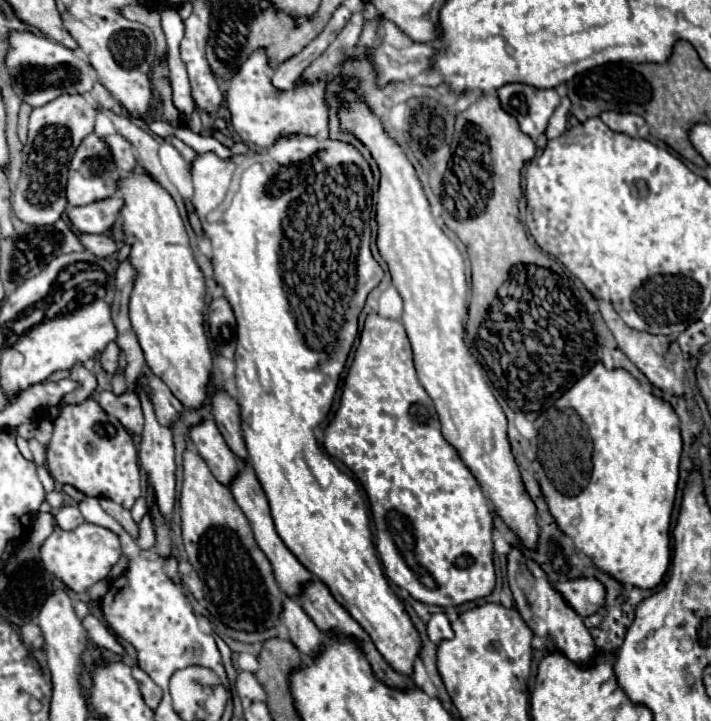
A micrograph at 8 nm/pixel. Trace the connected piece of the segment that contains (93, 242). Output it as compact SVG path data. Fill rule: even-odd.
M79 234L79 240L81 240L83 248L87 248L89 252L93 252L99 258L107 258L117 252L113 238L109 238L107 234Z

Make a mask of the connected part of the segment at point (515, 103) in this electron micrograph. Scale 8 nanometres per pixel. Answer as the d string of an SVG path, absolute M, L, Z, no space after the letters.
M505 84L497 92L501 106L519 120L521 130L533 140L545 132L549 118L561 102L561 96L553 88L541 90L527 84Z

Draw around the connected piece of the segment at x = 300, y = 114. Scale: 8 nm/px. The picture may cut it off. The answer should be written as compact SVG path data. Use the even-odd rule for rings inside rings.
M255 50L249 60L237 69L237 74L227 82L229 84L229 112L235 132L245 144L257 144L267 148L275 142L279 134L299 132L309 136L328 136L329 108L325 104L325 88L329 78L321 82L295 82L289 90L277 90L269 78L273 78L273 66L265 50Z

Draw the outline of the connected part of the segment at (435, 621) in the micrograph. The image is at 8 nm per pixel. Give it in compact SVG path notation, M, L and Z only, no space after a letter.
M443 612L431 616L431 620L427 622L427 634L429 634L429 640L435 642L435 644L441 644L443 640L453 638L451 624L449 624L449 620L447 620L447 616Z

